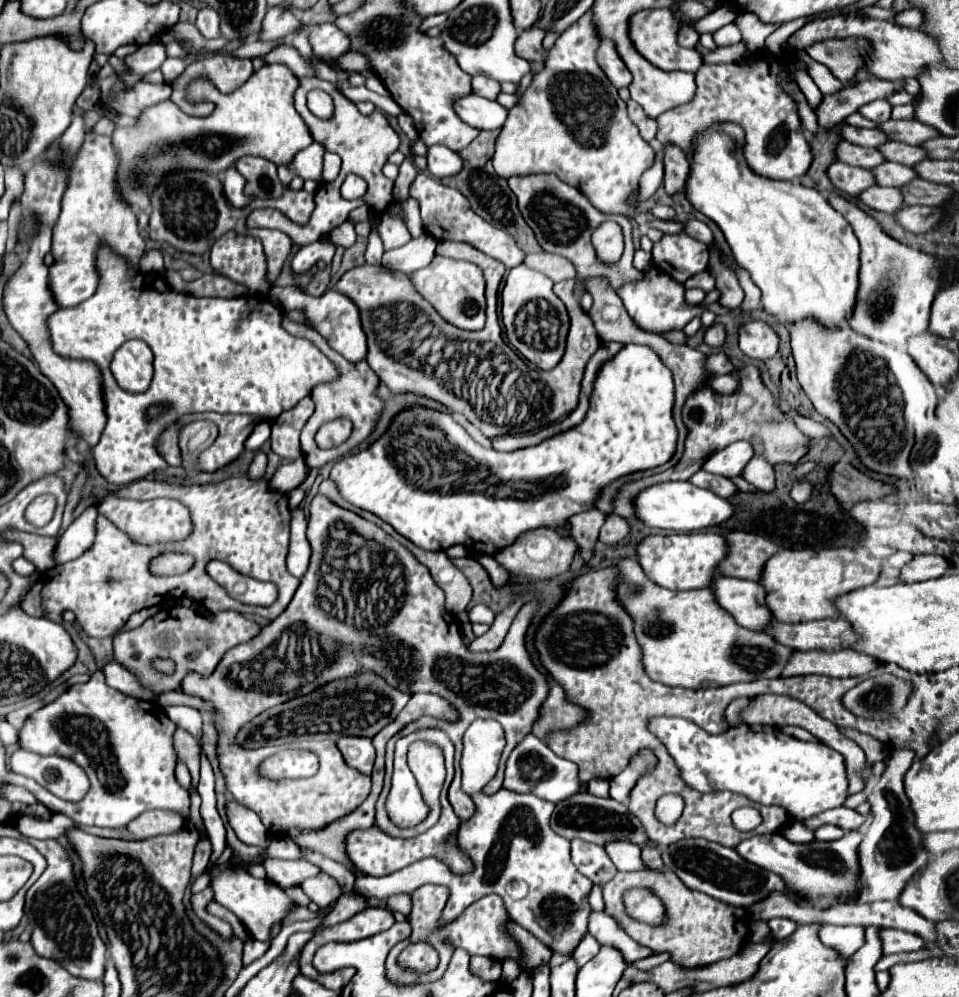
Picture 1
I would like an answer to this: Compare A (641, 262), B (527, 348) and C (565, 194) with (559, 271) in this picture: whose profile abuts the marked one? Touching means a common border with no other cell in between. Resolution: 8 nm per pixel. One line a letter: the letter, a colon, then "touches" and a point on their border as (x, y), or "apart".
A: apart
B: touches (538, 271)
C: touches (566, 258)

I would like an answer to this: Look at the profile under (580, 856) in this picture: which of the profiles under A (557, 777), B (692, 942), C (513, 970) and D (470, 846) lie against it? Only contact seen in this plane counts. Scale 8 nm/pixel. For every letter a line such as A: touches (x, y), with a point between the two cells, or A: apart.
A: apart
B: touches (610, 879)
C: apart
D: touches (576, 867)

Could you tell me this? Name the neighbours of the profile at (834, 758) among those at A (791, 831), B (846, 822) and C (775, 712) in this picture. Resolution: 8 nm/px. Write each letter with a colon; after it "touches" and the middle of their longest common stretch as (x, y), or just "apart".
A: touches (796, 820)
B: touches (823, 811)
C: touches (811, 741)

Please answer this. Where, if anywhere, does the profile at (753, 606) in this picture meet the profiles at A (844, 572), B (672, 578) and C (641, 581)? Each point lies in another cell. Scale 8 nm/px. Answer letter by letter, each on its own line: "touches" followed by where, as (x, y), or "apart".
A: touches (764, 598)
B: touches (713, 579)
C: touches (730, 613)

